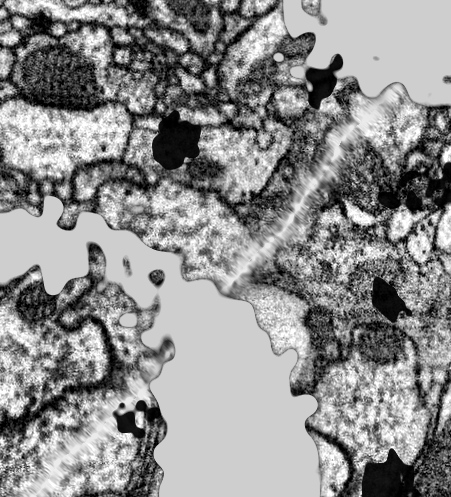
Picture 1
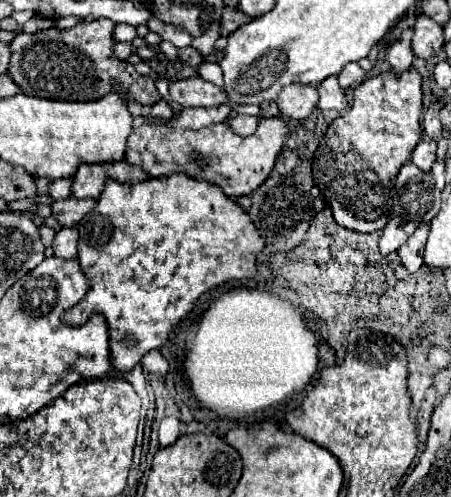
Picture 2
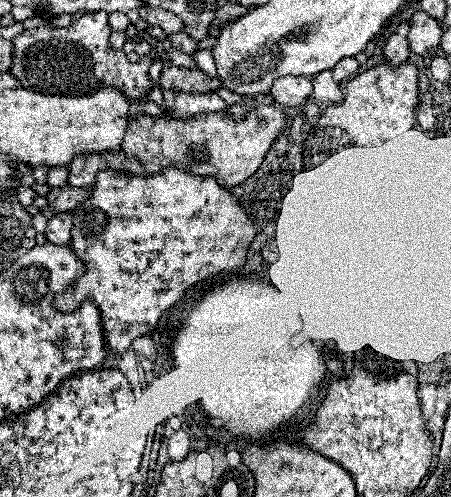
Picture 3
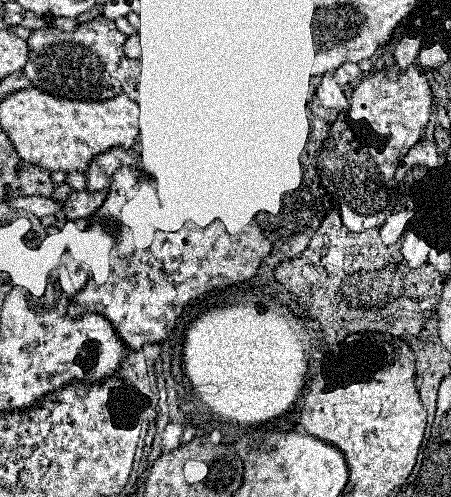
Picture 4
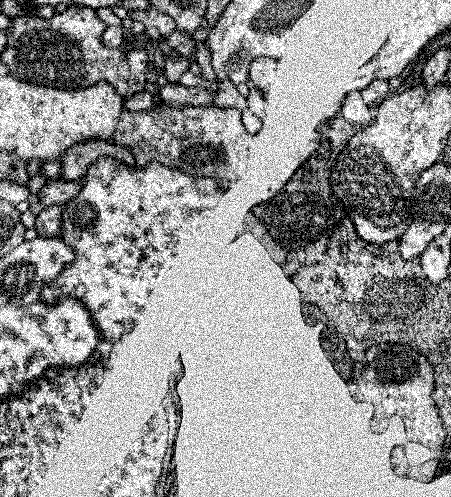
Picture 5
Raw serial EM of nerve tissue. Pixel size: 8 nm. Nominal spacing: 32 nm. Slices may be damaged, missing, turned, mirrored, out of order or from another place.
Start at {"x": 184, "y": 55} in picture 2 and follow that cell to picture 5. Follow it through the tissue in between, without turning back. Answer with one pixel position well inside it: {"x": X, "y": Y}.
{"x": 185, "y": 44}

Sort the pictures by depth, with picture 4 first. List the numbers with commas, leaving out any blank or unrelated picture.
4, 5, 1, 3, 2

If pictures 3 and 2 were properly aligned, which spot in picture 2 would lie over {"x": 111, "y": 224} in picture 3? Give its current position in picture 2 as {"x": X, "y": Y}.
{"x": 117, "y": 232}

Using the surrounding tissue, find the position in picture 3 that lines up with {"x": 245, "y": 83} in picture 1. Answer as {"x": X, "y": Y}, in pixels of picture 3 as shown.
{"x": 244, "y": 68}

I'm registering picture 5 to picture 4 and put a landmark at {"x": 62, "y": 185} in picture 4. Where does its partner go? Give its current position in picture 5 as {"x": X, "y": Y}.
{"x": 40, "y": 171}

